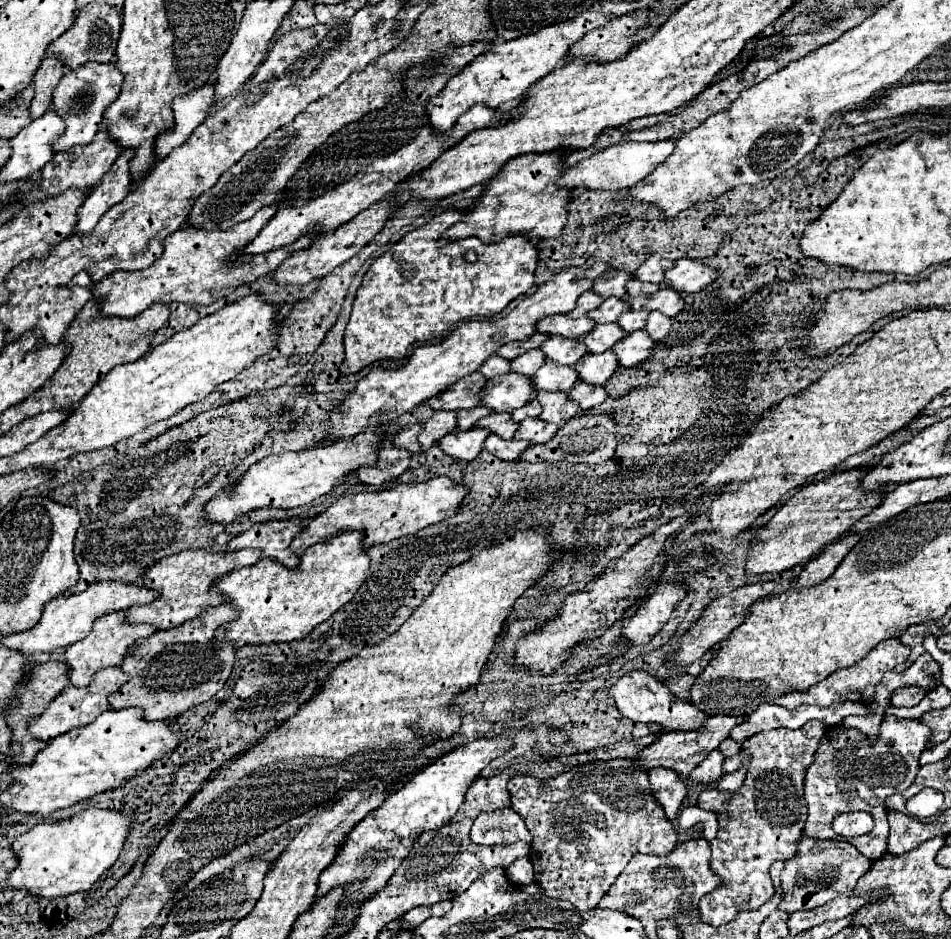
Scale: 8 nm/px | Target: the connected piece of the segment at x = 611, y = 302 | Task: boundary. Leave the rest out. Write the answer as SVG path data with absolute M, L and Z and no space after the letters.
M607 298L599 308L595 308L595 310L591 310L587 316L591 318L591 320L595 320L595 322L617 322L619 320L619 316L623 314L623 312L629 312L631 310L631 304L625 304L625 300L621 300L621 298Z

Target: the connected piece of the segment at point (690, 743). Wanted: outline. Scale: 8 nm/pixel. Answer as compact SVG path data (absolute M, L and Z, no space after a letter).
M713 716L713 718L707 720L707 726L701 728L701 730L689 730L689 732L675 730L675 732L665 732L663 736L659 736L659 740L655 744L647 746L641 752L637 764L641 768L645 768L645 770L651 770L651 768L661 766L661 768L669 768L669 770L675 770L675 772L687 776L701 760L705 760L705 756L709 752L713 752L713 750L719 748L719 744L729 736L729 732L737 724L741 724L741 720L745 720L745 716Z

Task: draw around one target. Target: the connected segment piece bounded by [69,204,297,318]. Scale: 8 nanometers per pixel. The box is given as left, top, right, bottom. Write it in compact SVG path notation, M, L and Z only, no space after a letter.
M271 204L269 208L261 208L253 218L245 220L245 224L237 224L237 228L231 228L229 232L199 232L195 228L183 228L177 230L169 240L165 242L165 250L161 258L157 258L149 268L139 272L125 272L119 270L107 278L103 278L99 284L93 284L91 278L85 272L79 272L69 286L91 286L93 298L101 302L101 314L105 316L121 316L121 318L133 318L147 310L151 304L171 304L171 302L185 302L185 304L211 304L215 300L221 300L223 296L231 294L235 288L239 288L245 282L253 282L269 272L275 272L283 260L289 258L289 254L295 252L295 246L285 246L281 250L273 250L273 256L269 254L243 254L245 246L261 232L261 228L271 220L277 212L277 204Z

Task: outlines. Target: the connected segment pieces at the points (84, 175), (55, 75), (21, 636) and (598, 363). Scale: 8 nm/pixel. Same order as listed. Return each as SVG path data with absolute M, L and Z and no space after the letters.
M101 128L97 132L97 136L93 138L91 144L85 144L81 148L69 148L65 152L57 152L41 170L43 180L41 180L41 190L49 196L57 196L61 192L65 192L71 186L77 188L93 188L101 182L103 174L111 168L111 164L115 162L115 158L121 154L121 148L117 148L117 144L113 144L113 140L109 140L109 136L105 136L105 128Z
M47 54L33 78L35 84L35 98L31 102L31 118L39 118L49 110L49 100L53 98L53 88L59 84L61 76L65 74L65 64L59 56Z
M119 580L93 582L91 586L87 586L87 590L79 592L79 594L59 596L53 602L47 602L43 608L43 616L41 616L39 624L35 624L31 630L3 638L3 644L11 650L25 654L25 656L29 656L33 652L53 652L57 648L67 648L73 642L83 640L91 632L93 622L99 616L109 614L111 610L131 608L135 604L149 604L149 602L157 600L157 596L159 596L157 590L151 590L145 586L135 586L135 584L123 584Z
M607 350L603 354L585 354L577 364L575 370L579 372L579 378L587 384L605 384L615 370L619 368L617 358L613 356L613 350Z

